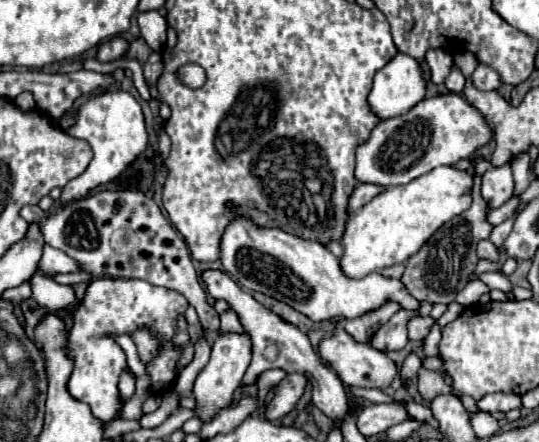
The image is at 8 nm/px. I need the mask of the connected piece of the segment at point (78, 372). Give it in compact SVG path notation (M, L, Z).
M93 279L75 311L73 329L67 337L67 355L73 361L73 373L67 381L69 395L87 403L101 421L113 421L121 407L117 383L123 367L127 367L127 359L123 349L111 337L105 337L105 333L129 335L129 331L135 331L145 323L157 323L161 335L173 335L173 315L177 315L177 311L185 313L187 307L189 303L181 293L155 287L141 279Z

